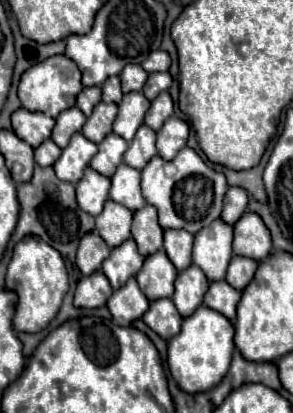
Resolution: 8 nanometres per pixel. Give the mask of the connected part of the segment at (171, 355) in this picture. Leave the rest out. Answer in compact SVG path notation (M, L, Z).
M200 305L194 315L186 317L182 321L182 331L178 337L172 337L168 341L168 369L174 381L180 385L186 393L200 393L216 387L228 367L234 353L234 327L222 313L214 309L206 309L206 305Z

